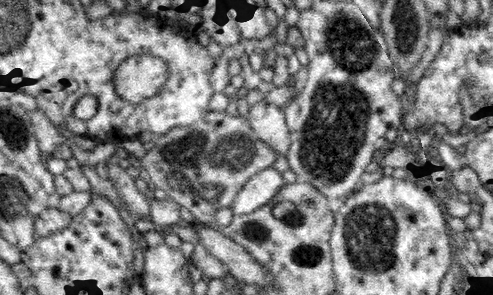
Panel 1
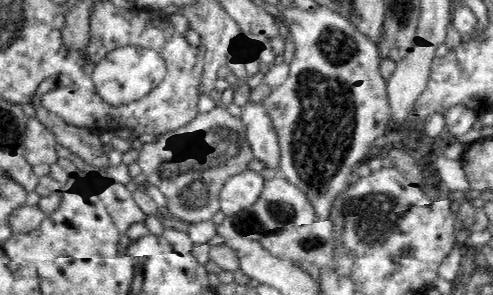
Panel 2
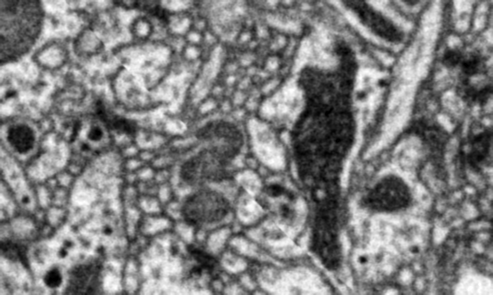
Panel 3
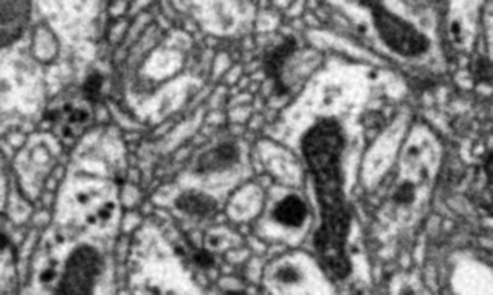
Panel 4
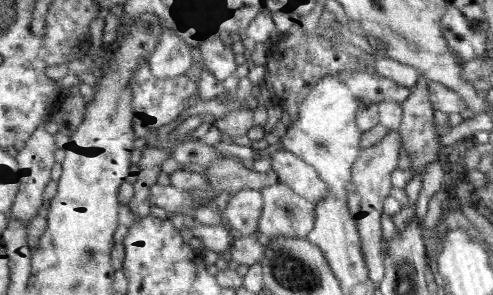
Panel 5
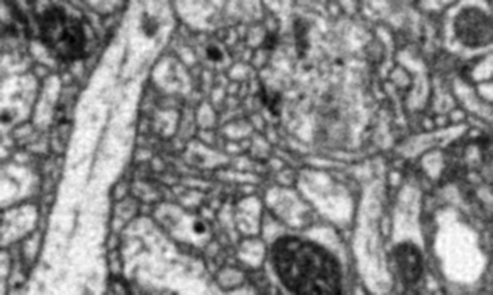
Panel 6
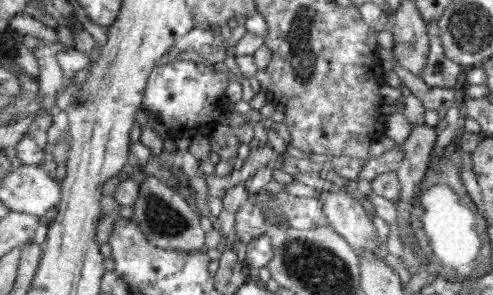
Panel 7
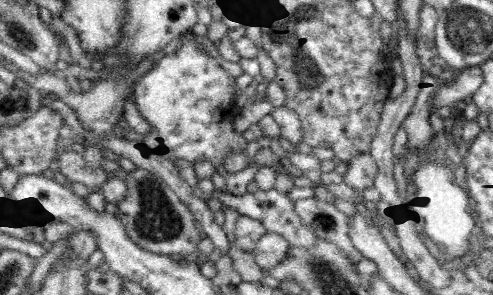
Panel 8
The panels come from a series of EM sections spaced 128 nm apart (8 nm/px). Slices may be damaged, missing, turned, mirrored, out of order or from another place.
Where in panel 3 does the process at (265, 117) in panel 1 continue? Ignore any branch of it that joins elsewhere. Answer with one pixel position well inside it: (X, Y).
(265, 145)

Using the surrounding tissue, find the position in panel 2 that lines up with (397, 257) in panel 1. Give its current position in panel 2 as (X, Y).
(403, 249)

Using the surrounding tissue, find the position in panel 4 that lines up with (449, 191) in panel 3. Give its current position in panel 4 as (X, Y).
(455, 197)

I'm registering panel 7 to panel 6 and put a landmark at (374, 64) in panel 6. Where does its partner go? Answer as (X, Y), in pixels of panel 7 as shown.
(374, 64)

